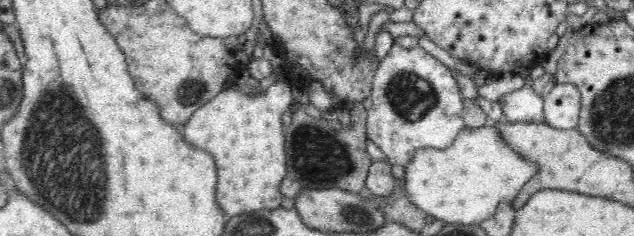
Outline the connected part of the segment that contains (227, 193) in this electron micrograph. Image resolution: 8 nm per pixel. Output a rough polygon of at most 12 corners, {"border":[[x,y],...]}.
{"border":[[291,87],[220,92],[182,138],[233,217],[281,207]]}

